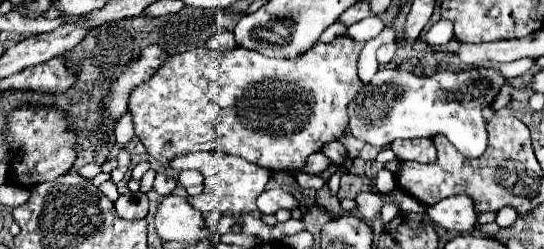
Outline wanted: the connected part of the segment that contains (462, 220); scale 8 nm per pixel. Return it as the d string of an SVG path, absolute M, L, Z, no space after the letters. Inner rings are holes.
M454 195L426 209L430 221L452 233L470 233L476 227L476 211L472 199Z

